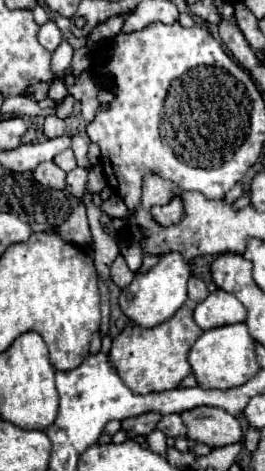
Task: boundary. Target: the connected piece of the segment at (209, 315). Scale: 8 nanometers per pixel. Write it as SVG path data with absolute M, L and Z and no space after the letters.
M216 289L210 293L196 309L194 309L194 321L200 329L216 329L224 325L242 323L246 319L244 305L232 295L222 289Z

